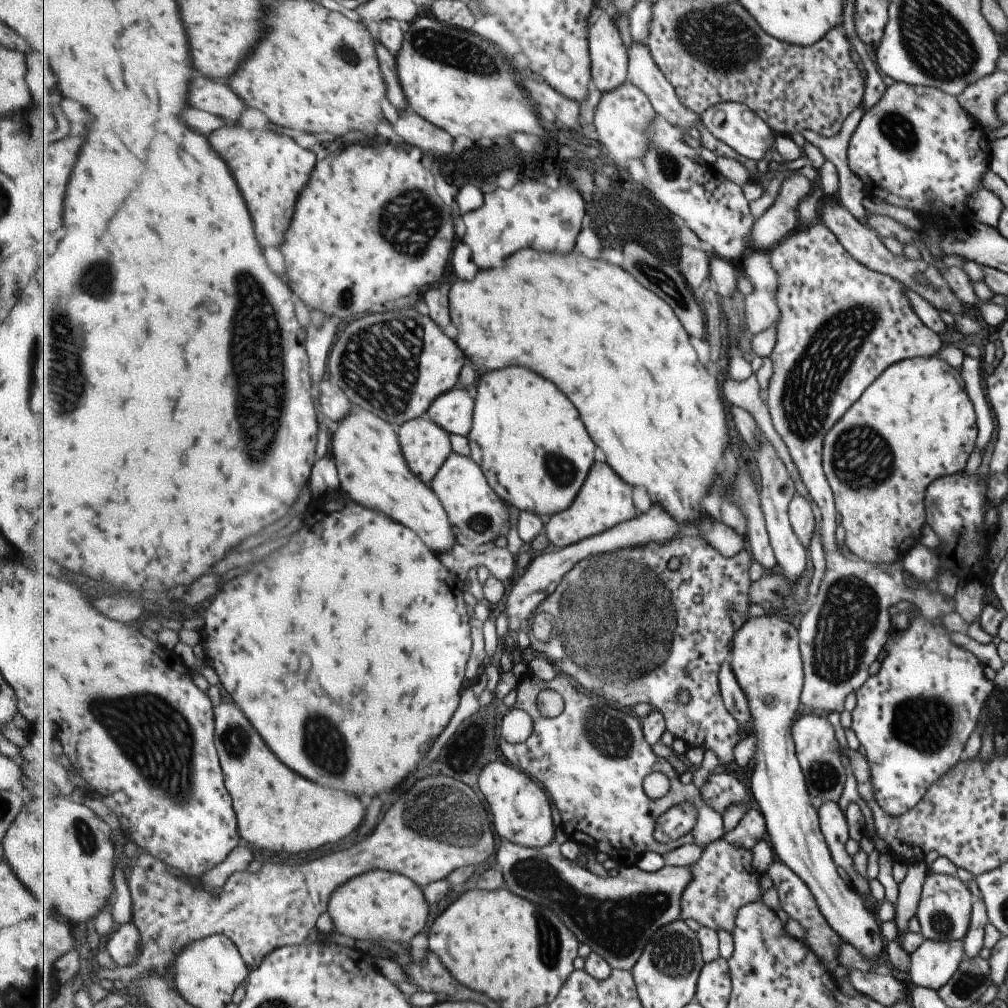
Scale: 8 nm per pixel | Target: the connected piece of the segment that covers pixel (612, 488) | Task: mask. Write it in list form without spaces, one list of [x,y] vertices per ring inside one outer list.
[[[595,462],[572,505],[564,511],[550,515],[545,534],[554,548],[562,549],[604,533],[639,514],[629,484],[625,484],[607,462]]]

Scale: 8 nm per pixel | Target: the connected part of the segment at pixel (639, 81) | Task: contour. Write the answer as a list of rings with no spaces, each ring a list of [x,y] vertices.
[[[645,41],[630,44],[628,66],[629,82],[638,86],[654,106],[654,110],[670,120],[670,123],[680,126],[683,130],[693,127],[702,115],[694,113],[691,109],[683,106],[673,83],[663,74],[659,65],[655,62],[650,45]]]

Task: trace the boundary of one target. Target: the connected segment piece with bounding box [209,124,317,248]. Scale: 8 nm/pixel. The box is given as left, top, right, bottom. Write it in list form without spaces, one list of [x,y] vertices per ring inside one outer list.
[[[239,124],[217,130],[209,140],[221,158],[229,162],[233,176],[237,178],[237,184],[249,202],[261,246],[281,248],[291,226],[291,218],[295,216],[300,194],[311,180],[317,154],[301,148],[290,136],[269,129],[239,128]]]

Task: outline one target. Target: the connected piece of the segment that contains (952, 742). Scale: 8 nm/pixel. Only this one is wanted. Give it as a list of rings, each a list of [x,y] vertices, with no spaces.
[[[914,611],[915,616],[908,617],[908,626],[905,629],[891,628],[885,644],[882,649],[885,650],[885,656],[879,662],[879,669],[873,676],[868,676],[865,682],[854,692],[856,696],[855,708],[850,712],[851,724],[850,728],[853,730],[859,744],[865,750],[864,759],[869,766],[869,774],[871,784],[873,786],[873,796],[877,802],[876,806],[880,806],[881,810],[885,811],[888,815],[898,816],[902,812],[913,808],[925,791],[945,773],[952,769],[959,760],[962,759],[962,752],[964,744],[969,738],[969,735],[977,728],[980,713],[982,712],[982,703],[984,700],[995,690],[995,684],[983,675],[983,667],[979,665],[976,657],[970,652],[957,645],[955,645],[947,635],[948,631],[941,625],[938,617],[934,619],[924,619],[924,616]]]

